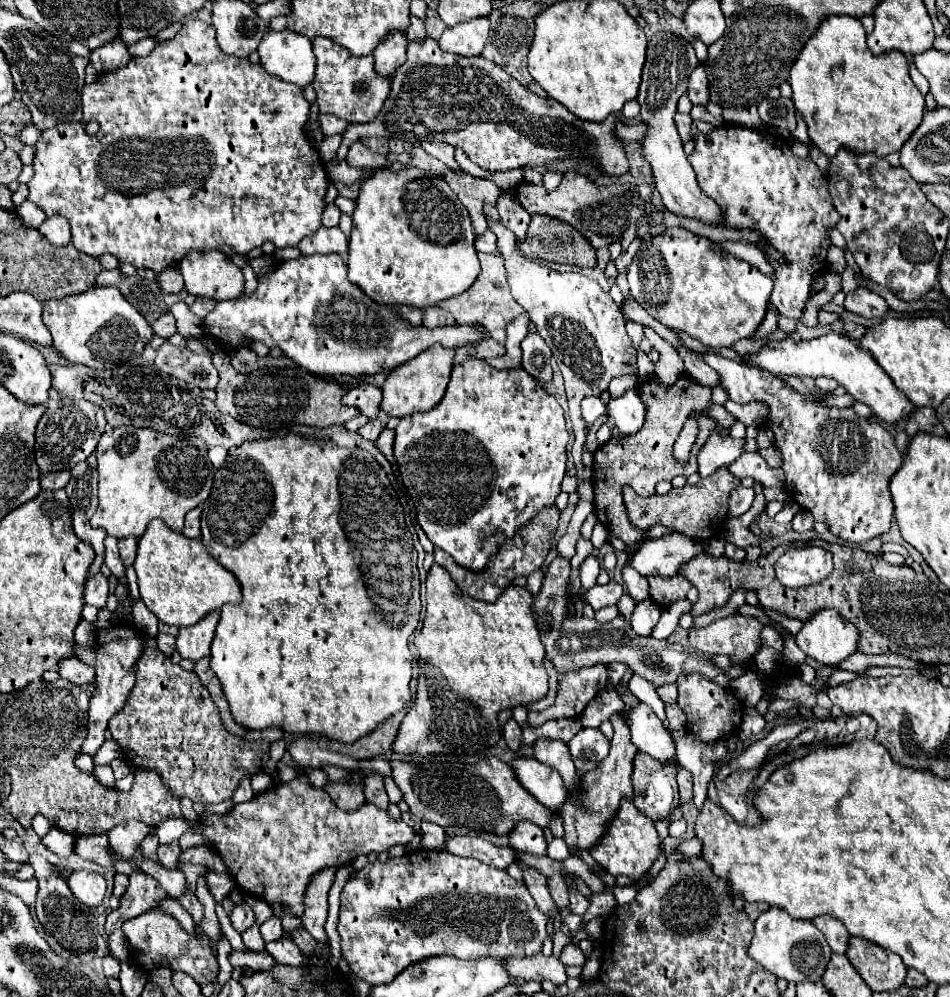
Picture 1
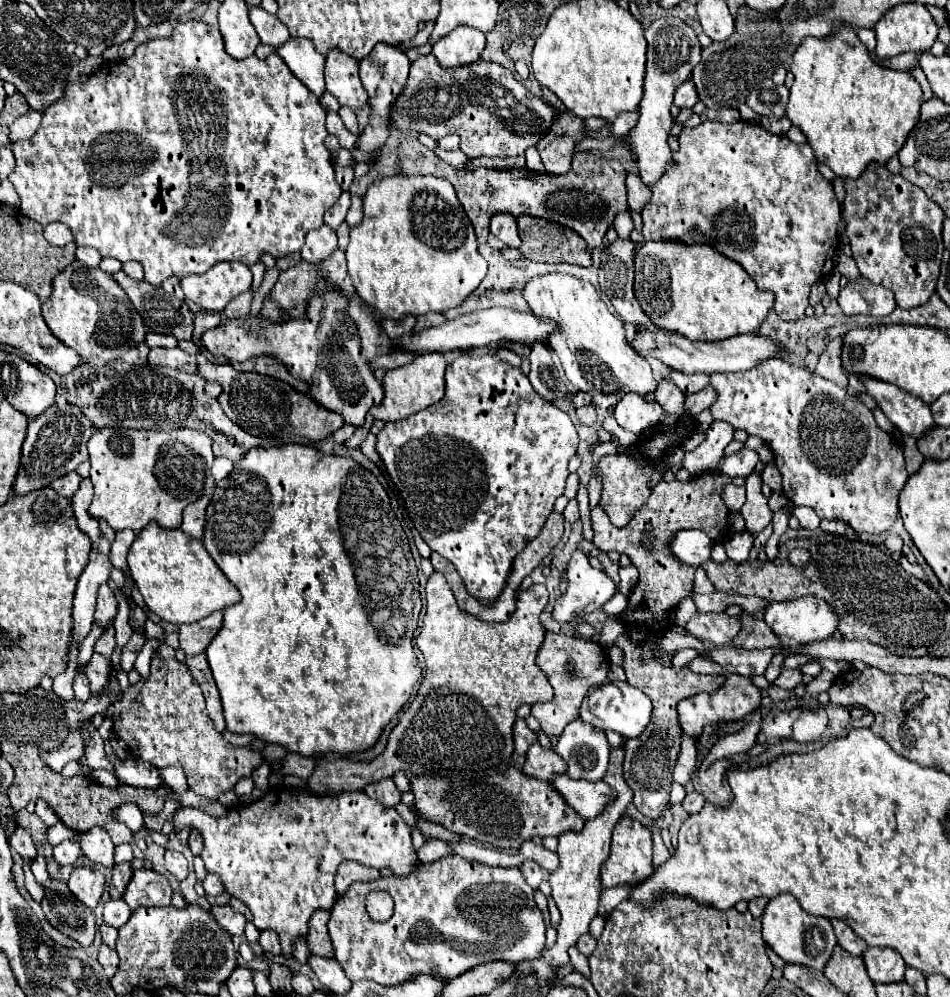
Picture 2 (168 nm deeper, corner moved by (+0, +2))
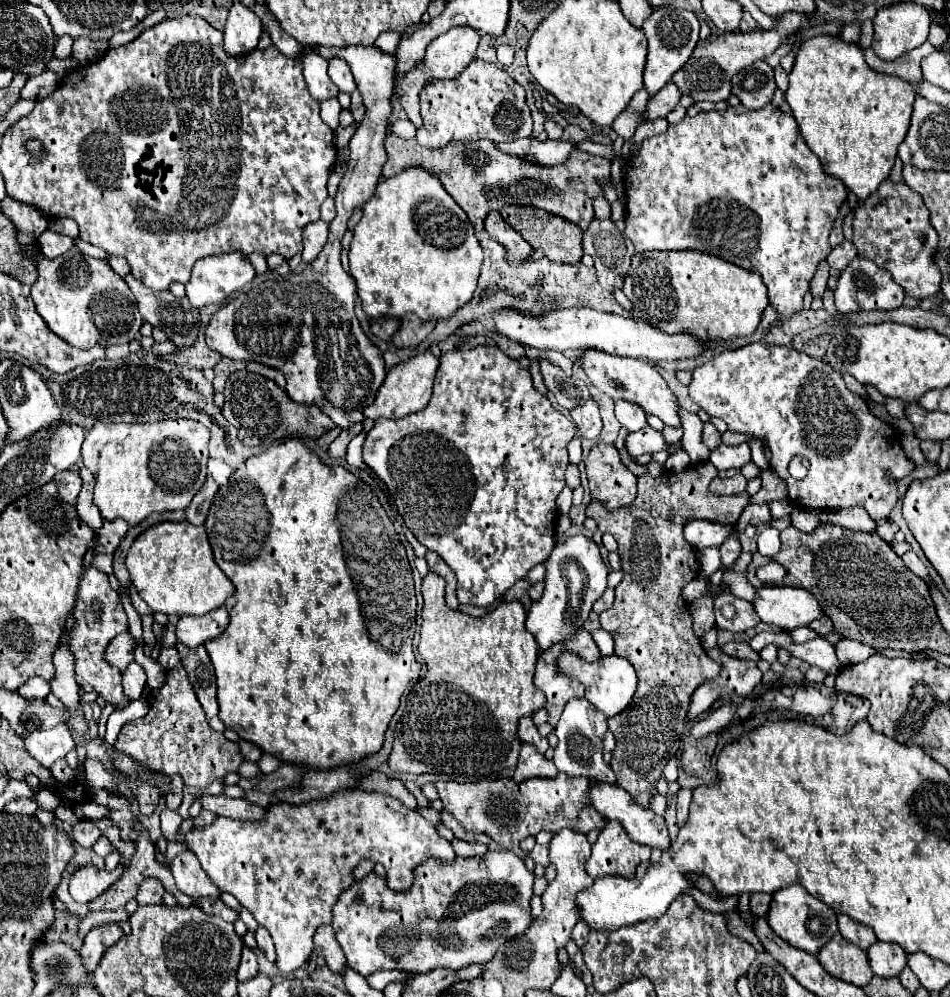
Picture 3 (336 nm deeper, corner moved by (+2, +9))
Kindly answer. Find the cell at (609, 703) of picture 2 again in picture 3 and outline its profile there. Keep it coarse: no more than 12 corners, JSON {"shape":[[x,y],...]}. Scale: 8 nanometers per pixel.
{"shape":[[617,654],[585,662],[557,658],[561,674],[585,686],[585,698],[607,718],[637,692],[633,666]]}

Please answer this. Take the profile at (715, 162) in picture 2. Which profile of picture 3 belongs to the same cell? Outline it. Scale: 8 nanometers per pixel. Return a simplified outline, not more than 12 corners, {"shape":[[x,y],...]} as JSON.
{"shape":[[791,114],[685,116],[627,164],[637,252],[803,310],[847,198]]}

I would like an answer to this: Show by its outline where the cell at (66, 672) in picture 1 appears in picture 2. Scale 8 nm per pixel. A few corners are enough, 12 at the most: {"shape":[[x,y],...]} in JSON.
{"shape":[[95,653],[83,671],[93,696],[107,693],[111,659]]}

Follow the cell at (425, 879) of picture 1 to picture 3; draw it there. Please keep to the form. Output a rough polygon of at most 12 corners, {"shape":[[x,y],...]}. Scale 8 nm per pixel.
{"shape":[[509,850],[375,872],[333,906],[361,976],[487,964],[533,924]]}

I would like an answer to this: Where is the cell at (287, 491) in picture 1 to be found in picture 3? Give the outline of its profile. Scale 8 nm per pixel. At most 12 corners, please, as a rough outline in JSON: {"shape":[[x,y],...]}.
{"shape":[[291,438],[205,520],[219,718],[379,752],[421,664],[377,494]]}

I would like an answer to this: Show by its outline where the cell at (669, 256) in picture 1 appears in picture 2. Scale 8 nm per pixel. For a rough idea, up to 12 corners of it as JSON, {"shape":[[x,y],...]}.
{"shape":[[647,241],[635,297],[659,329],[755,333],[775,295],[709,249]]}

